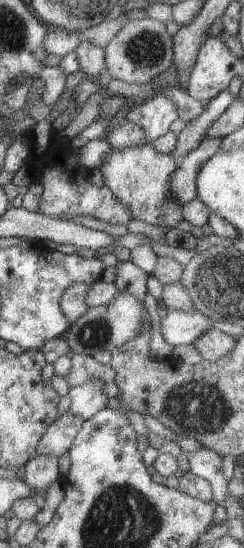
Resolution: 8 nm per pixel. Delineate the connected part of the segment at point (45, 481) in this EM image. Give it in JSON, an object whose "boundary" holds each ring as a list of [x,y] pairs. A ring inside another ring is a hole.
{"boundary":[[[37,454],[31,458],[21,470],[21,480],[34,491],[46,491],[50,485],[58,480],[60,475],[59,457]]]}

